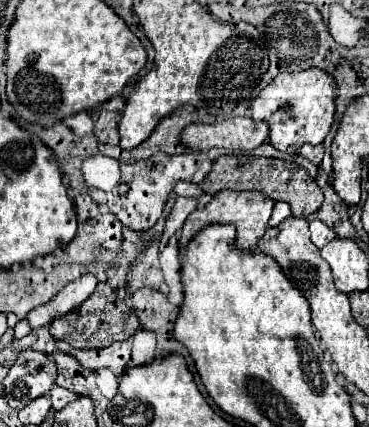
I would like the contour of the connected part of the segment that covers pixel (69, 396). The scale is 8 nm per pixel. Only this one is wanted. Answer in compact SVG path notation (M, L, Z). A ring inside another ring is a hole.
M54 385L54 387L50 389L50 399L52 399L52 407L58 411L58 409L62 409L64 405L80 399L80 395L76 395L74 391L68 391L68 389L62 389L62 387Z

